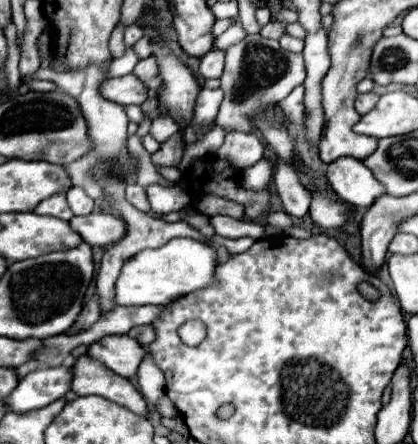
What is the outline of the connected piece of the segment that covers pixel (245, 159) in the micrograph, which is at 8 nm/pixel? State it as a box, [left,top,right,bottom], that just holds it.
[215,133,263,171]

